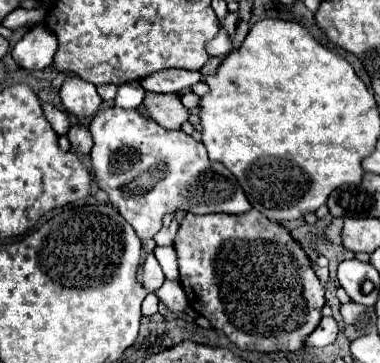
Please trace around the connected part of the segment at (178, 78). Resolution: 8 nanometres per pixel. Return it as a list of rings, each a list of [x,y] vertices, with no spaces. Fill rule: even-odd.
[[[172,69],[172,71],[158,71],[156,75],[150,75],[148,79],[142,81],[142,87],[154,93],[182,93],[184,89],[190,89],[200,79],[202,79],[200,71]]]

